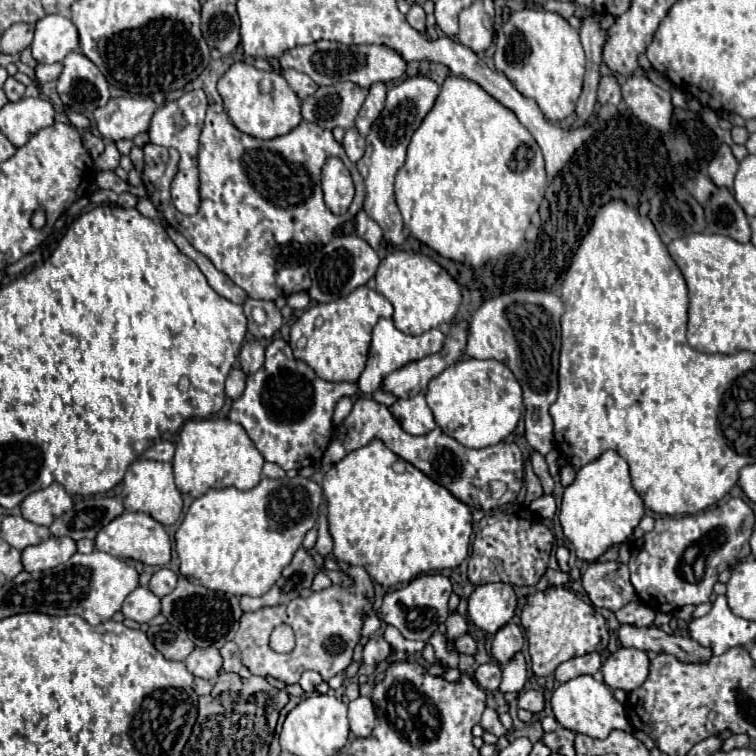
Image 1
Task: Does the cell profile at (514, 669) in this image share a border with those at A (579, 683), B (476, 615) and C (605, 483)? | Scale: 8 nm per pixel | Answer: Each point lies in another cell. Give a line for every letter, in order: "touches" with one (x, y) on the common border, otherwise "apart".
A: apart
B: apart
C: apart

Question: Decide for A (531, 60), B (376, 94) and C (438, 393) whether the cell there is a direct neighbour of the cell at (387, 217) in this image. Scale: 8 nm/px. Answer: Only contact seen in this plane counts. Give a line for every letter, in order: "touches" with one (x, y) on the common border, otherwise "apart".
A: apart
B: touches (379, 113)
C: apart

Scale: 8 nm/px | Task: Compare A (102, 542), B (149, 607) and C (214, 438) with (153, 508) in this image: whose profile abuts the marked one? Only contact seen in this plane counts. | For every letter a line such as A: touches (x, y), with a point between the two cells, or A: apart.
A: touches (150, 515)
B: apart
C: touches (174, 480)

